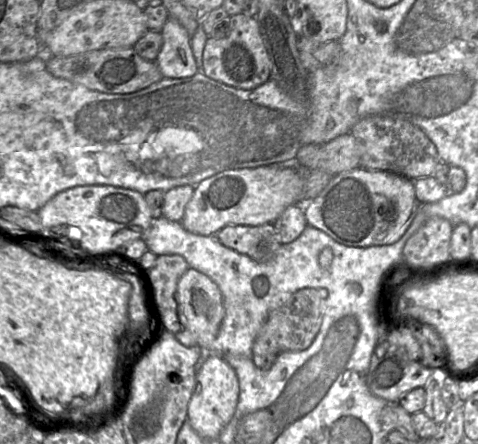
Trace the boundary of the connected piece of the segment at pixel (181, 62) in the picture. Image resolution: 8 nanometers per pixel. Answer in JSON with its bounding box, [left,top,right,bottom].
[155,17,198,78]

